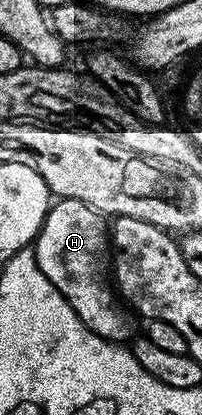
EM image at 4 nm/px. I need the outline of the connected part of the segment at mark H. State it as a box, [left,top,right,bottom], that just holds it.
[35,200,135,344]

